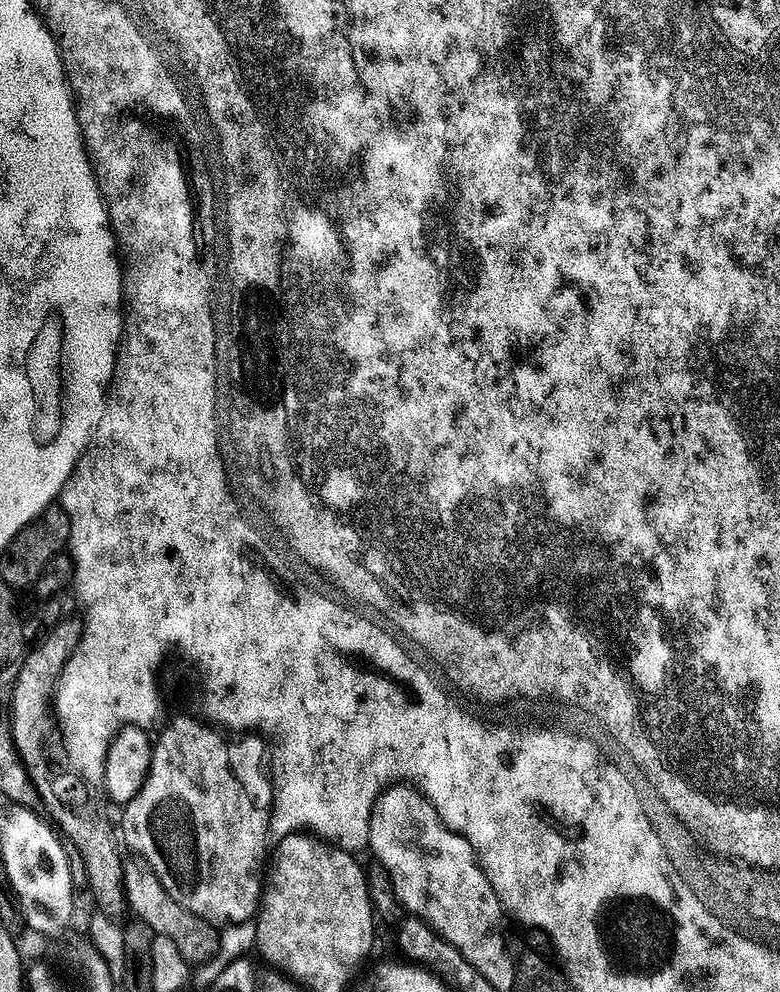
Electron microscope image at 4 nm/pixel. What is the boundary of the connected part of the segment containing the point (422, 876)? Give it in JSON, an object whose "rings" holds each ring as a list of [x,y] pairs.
{"rings":[[[392,786],[385,791],[384,795],[377,800],[372,808],[372,821],[370,822],[370,838],[368,840],[380,840],[380,838],[388,838],[388,865],[383,869],[386,876],[392,879],[392,888],[396,891],[398,899],[404,903],[404,912],[411,914],[414,910],[422,910],[422,902],[424,902],[424,888],[430,882],[430,876],[424,868],[416,868],[416,864],[410,864],[410,860],[414,860],[414,854],[406,854],[406,850],[400,846],[400,834],[404,834],[404,826],[408,824],[408,820],[416,820],[416,824],[424,826],[428,830],[428,840],[442,840],[446,844],[446,866],[448,866],[448,858],[456,860],[456,856],[470,856],[470,842],[464,837],[459,836],[457,832],[451,830],[444,825],[443,818],[438,814],[436,809],[427,796],[423,792],[412,786]]]}

